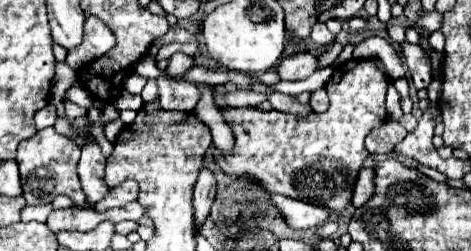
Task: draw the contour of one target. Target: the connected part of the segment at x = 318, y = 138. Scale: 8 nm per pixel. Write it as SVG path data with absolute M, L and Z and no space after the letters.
M350 59L348 63L340 65L340 69L334 71L334 75L330 77L326 85L330 107L324 113L294 115L294 113L284 113L276 109L260 111L254 107L222 109L226 123L230 123L234 131L236 145L234 145L234 153L228 153L228 155L222 155L218 153L218 149L214 149L214 157L220 169L234 179L248 177L248 179L254 179L264 191L280 193L304 203L326 207L334 213L342 213L354 195L358 173L370 155L364 147L364 139L374 127L384 125L388 119L388 111L384 105L386 85L388 85L388 79L378 69L376 59Z

